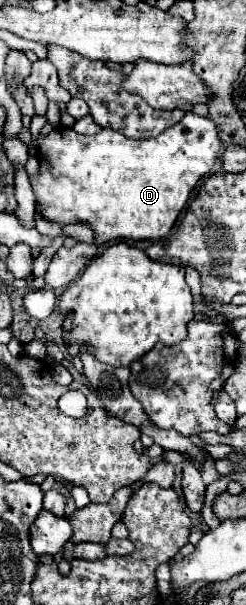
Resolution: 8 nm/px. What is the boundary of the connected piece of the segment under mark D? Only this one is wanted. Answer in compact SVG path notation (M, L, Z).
M187 113L179 125L165 129L155 139L127 139L113 129L101 129L97 135L79 135L69 127L57 127L49 135L37 137L39 173L29 177L33 193L37 197L37 213L53 223L85 223L93 229L99 245L111 239L163 239L173 227L177 215L185 207L193 187L213 165L219 163L223 143L219 143L215 123L207 117Z

